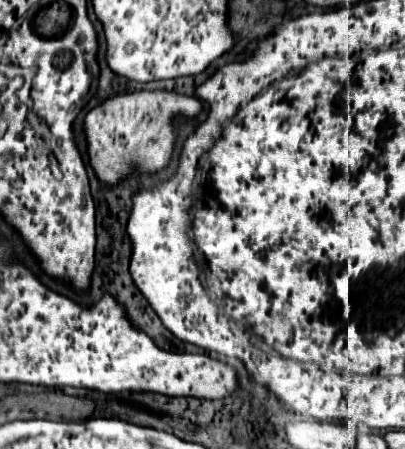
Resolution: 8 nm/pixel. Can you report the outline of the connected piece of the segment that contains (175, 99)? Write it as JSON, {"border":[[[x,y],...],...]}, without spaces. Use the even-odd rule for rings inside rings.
{"border":[[[138,91],[128,95],[118,95],[94,107],[86,119],[84,129],[88,137],[90,163],[104,183],[116,183],[130,171],[158,171],[168,165],[174,143],[174,129],[170,125],[172,117],[182,113],[196,117],[202,103],[196,97],[186,97],[166,91]]]}

